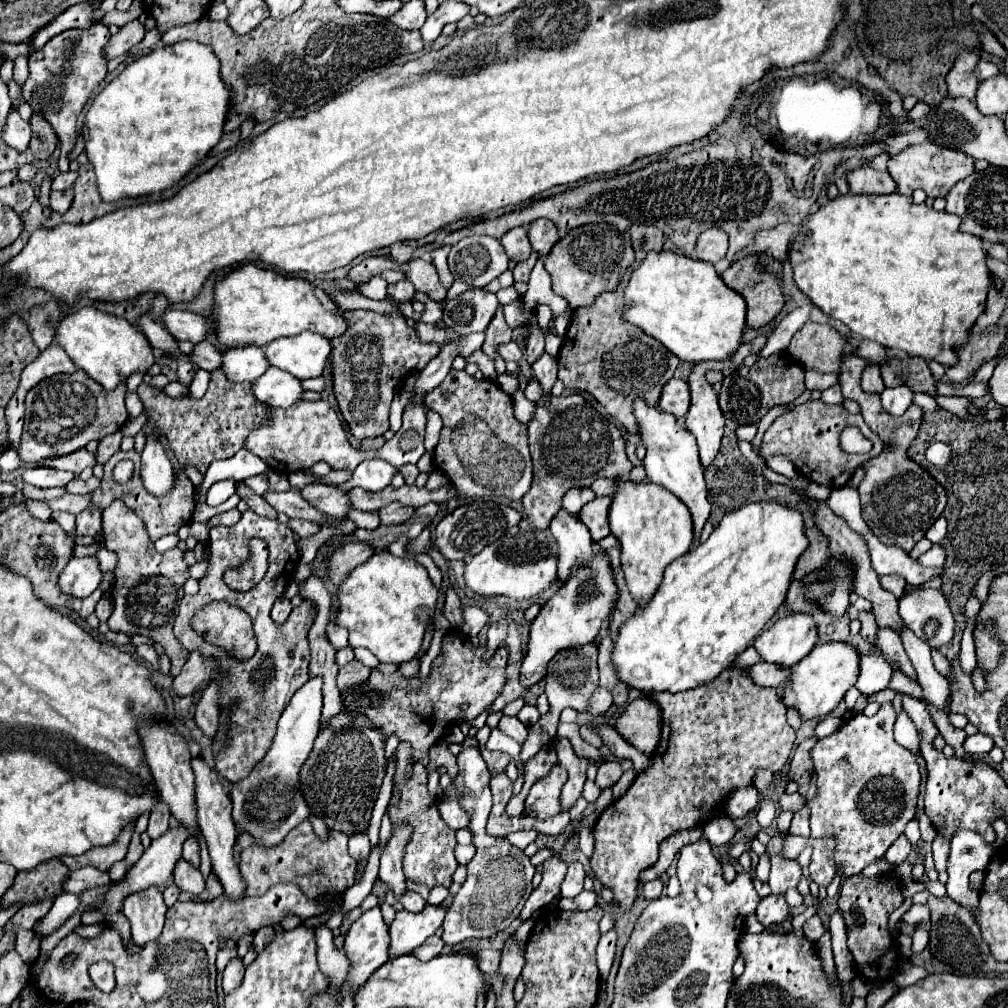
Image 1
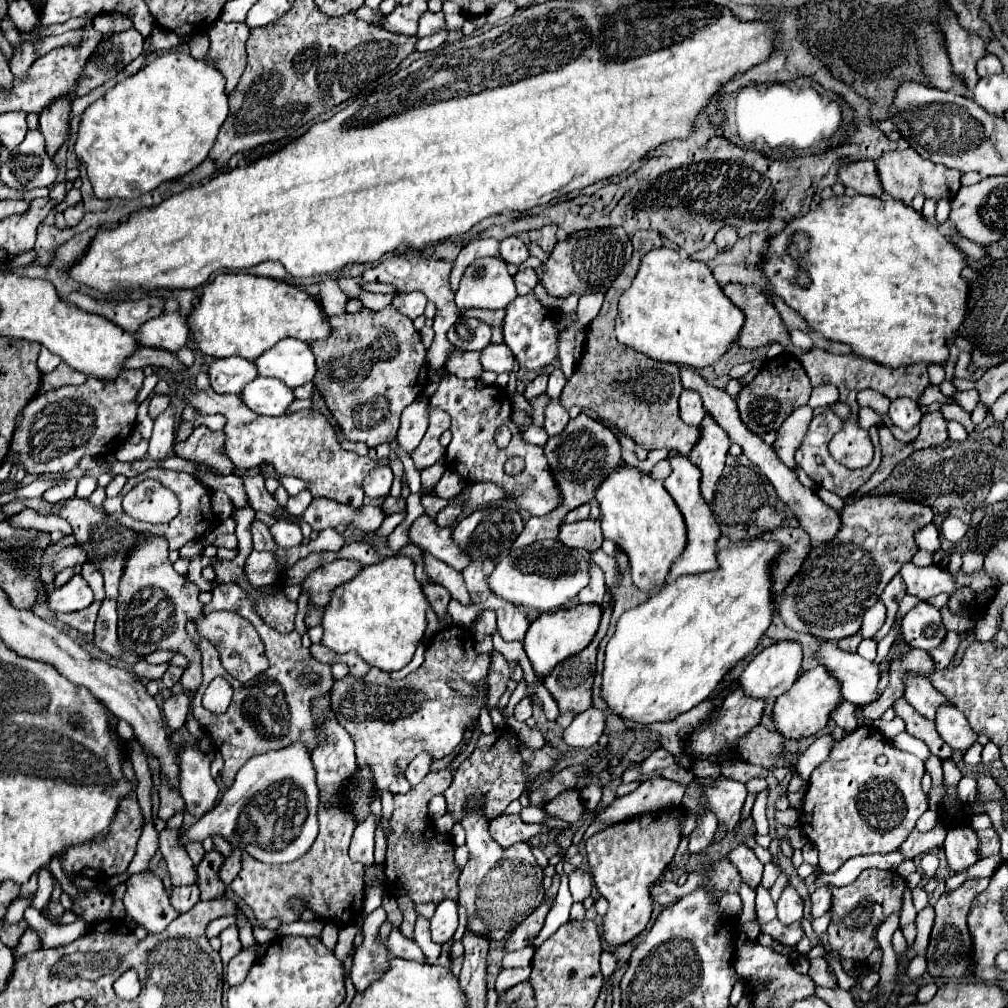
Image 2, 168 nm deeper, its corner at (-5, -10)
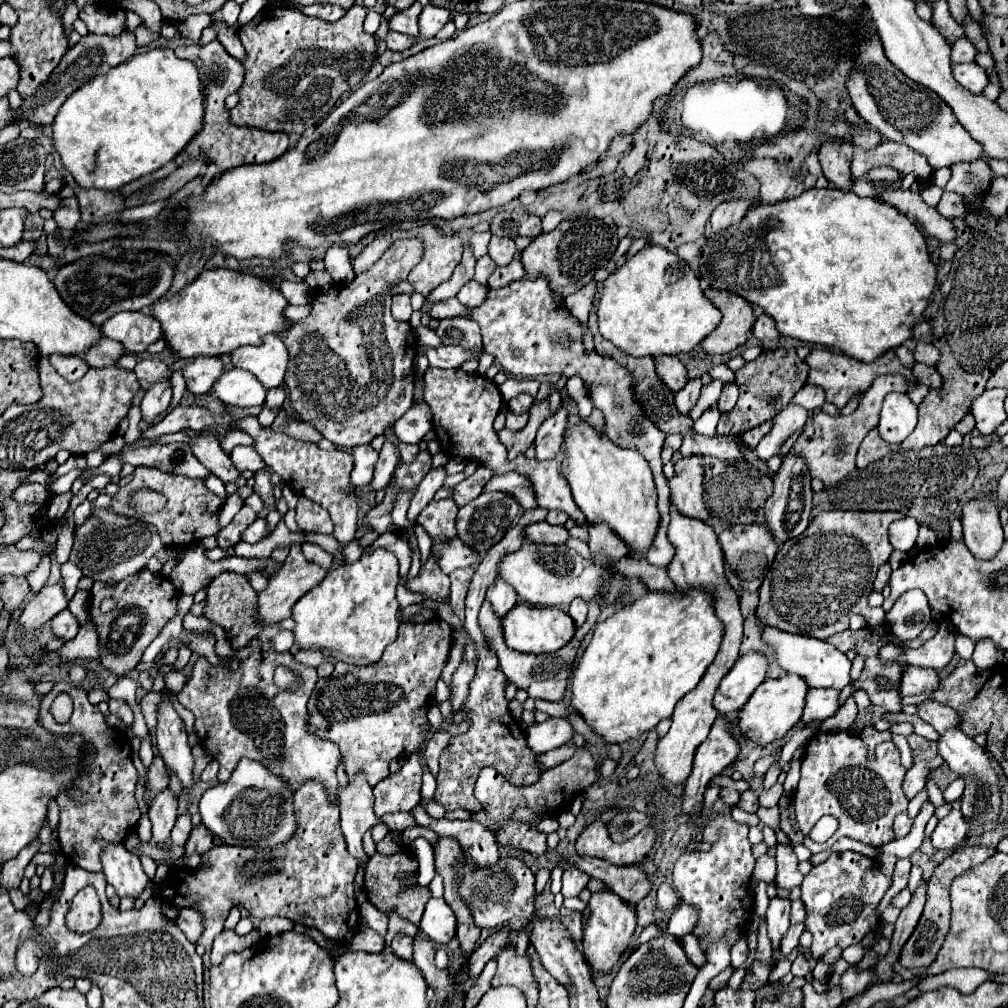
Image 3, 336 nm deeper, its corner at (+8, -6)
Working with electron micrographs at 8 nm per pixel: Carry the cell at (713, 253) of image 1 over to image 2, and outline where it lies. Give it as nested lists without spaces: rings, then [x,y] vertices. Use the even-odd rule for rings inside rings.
[[[723,226],[723,230],[717,232],[715,236],[715,244],[719,246],[719,250],[729,250],[737,240],[739,236],[737,236],[737,230],[733,230],[733,226]]]

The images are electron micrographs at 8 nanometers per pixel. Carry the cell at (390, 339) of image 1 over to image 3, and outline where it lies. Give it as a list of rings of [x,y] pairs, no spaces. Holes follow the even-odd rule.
[[[396,240],[380,262],[372,270],[356,276],[350,284],[334,284],[330,290],[316,292],[312,298],[312,312],[308,318],[292,324],[286,332],[280,332],[280,338],[288,346],[290,362],[284,386],[290,392],[294,410],[310,422],[326,440],[340,444],[344,448],[356,448],[370,444],[376,436],[384,434],[386,428],[406,414],[412,406],[414,392],[414,356],[418,350],[414,332],[408,322],[398,322],[390,314],[388,284],[406,280],[408,272],[420,262],[422,244],[420,240]],[[368,350],[374,350],[374,372],[370,364]]]

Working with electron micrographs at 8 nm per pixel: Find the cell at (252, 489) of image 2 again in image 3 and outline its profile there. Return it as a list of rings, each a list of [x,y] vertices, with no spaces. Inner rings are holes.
[[[198,436],[190,442],[190,448],[194,452],[194,456],[214,474],[218,476],[224,484],[234,484],[236,480],[240,480],[240,472],[234,468],[230,456],[226,452],[222,452],[220,444],[210,438],[210,436]]]

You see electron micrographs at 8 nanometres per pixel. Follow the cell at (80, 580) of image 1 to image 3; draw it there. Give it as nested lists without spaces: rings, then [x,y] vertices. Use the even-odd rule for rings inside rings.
[[[52,584],[52,586],[44,586],[22,610],[18,624],[20,630],[36,630],[40,628],[44,622],[52,620],[60,610],[68,608],[68,598],[66,598],[66,590],[64,586]]]

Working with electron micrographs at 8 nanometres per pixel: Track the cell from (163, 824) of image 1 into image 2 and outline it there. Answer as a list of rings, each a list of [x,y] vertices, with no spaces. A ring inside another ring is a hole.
[[[161,782],[161,786],[159,786],[159,796],[161,796],[159,818],[163,818],[163,820],[169,820],[175,812],[185,808],[179,790],[173,790],[173,786],[165,786],[165,782]]]

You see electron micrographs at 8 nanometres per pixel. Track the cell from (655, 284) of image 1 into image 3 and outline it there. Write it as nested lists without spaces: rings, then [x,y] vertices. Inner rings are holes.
[[[648,244],[626,264],[622,264],[614,274],[604,280],[602,298],[598,304],[598,324],[600,334],[610,340],[618,350],[630,356],[676,356],[694,350],[718,324],[720,310],[702,294],[698,274],[676,254],[668,252],[664,246]]]

